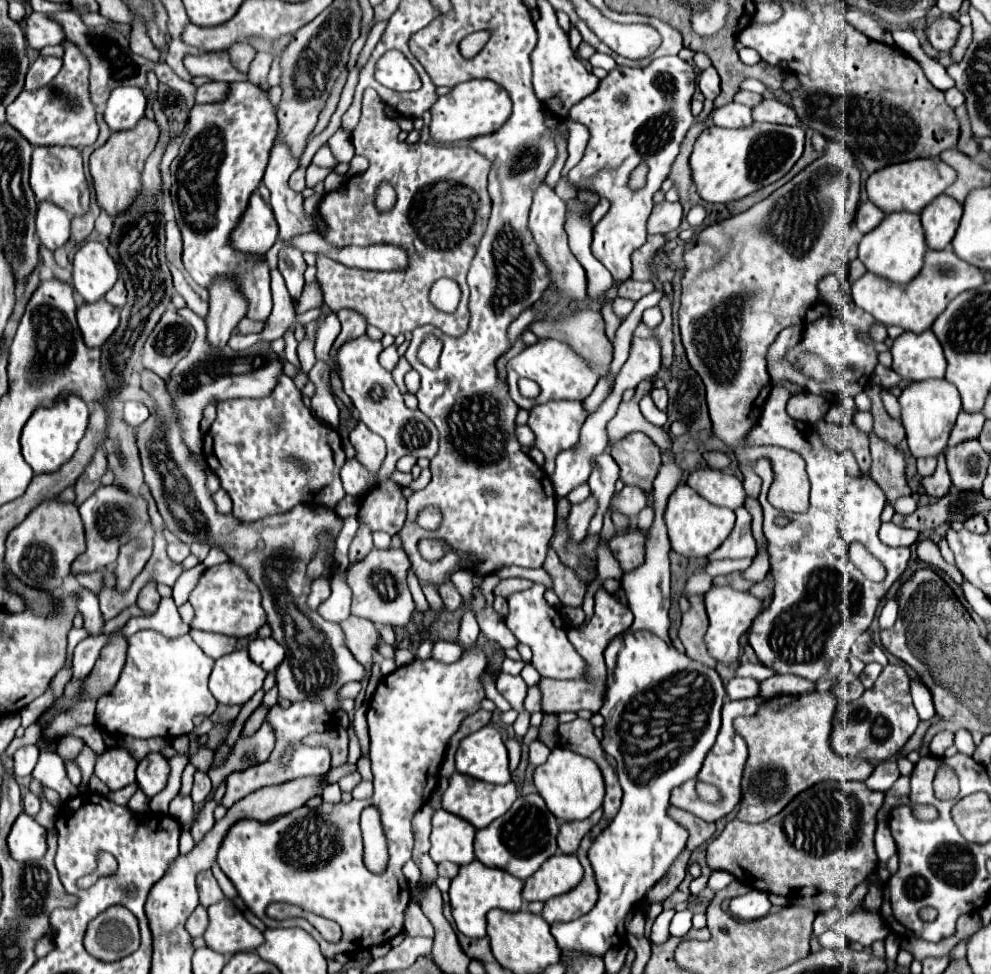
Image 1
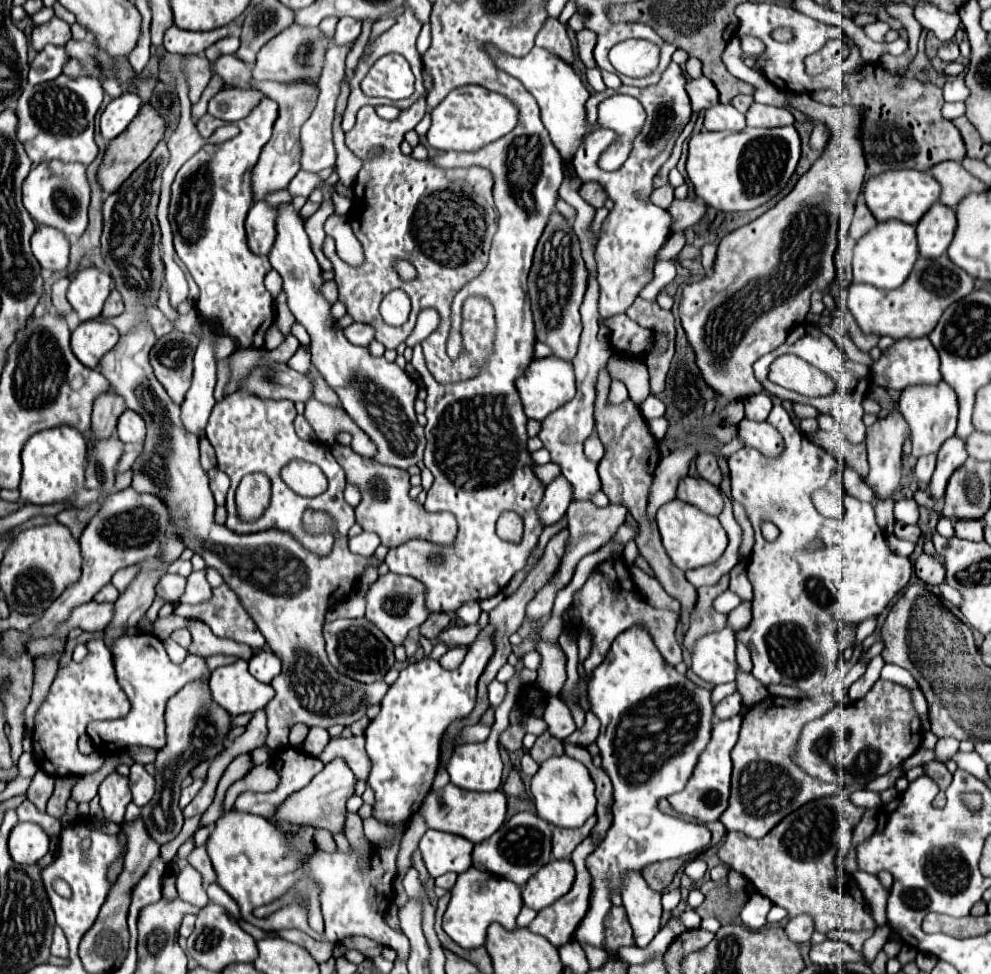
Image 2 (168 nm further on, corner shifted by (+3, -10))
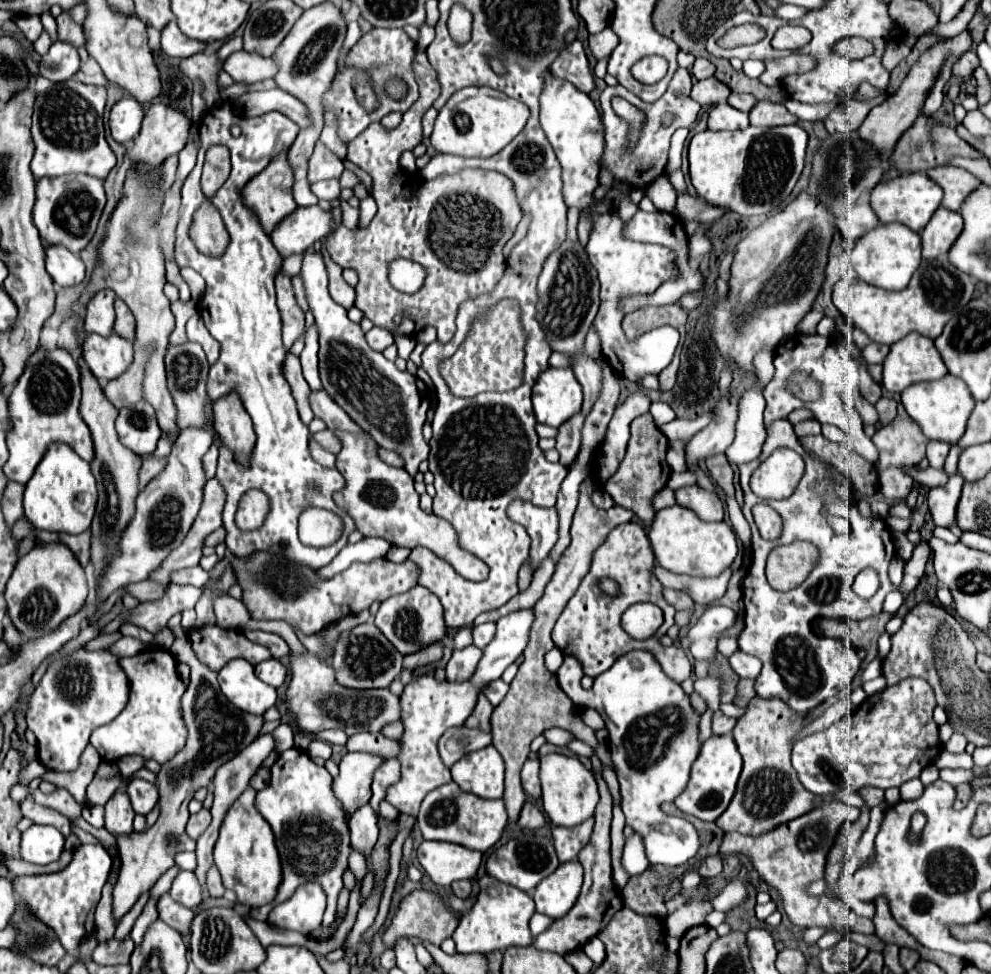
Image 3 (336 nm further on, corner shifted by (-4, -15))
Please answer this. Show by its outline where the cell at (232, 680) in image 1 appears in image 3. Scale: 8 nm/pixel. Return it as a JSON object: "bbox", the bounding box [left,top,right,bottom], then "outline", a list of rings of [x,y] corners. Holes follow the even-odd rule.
{"bbox":[217,659,277,715],"outline":[[[245,659],[229,661],[219,673],[217,681],[223,695],[241,711],[263,715],[277,701],[277,691],[257,679],[253,665]]]}

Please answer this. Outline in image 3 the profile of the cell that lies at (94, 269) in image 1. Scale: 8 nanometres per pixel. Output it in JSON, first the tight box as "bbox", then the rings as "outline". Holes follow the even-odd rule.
{"bbox":[85,289,115,335],"outline":[[[103,289],[99,291],[87,305],[87,315],[85,315],[85,333],[97,333],[97,335],[111,335],[113,323],[115,323],[115,311],[113,311],[113,301],[115,293]]]}

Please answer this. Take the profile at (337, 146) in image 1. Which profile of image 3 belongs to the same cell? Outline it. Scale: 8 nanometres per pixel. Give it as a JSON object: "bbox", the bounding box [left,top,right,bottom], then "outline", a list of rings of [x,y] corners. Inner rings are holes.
{"bbox":[339,197,359,229],"outline":[[[339,197],[339,201],[342,209],[342,225],[349,227],[349,229],[355,229],[359,225],[359,209],[351,207],[341,197]]]}

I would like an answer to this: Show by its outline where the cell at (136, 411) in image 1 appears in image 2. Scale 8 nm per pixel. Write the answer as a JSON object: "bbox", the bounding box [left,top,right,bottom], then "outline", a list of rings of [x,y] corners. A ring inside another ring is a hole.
{"bbox":[118,410,146,444],"outline":[[[124,410],[124,414],[118,418],[118,438],[122,442],[130,444],[142,444],[146,434],[146,426],[140,414],[132,410]]]}

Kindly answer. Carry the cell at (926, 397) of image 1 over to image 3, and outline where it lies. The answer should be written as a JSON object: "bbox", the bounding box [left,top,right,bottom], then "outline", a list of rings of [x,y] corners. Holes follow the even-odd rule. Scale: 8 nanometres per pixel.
{"bbox":[901,375,975,443],"outline":[[[945,375],[939,381],[931,383],[913,383],[907,387],[907,391],[901,393],[901,403],[907,409],[907,413],[921,425],[923,433],[933,441],[947,441],[947,443],[957,443],[957,439],[963,435],[967,419],[973,411],[975,401],[971,399],[971,393],[967,391],[967,385],[953,375]]]}

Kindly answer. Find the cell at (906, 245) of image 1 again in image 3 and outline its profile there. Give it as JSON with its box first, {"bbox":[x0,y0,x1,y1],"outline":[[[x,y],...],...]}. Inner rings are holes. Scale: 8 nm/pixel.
{"bbox":[841,223,921,291],"outline":[[[881,223],[867,235],[863,235],[855,243],[853,250],[843,252],[841,259],[850,261],[859,279],[863,279],[865,283],[887,291],[899,291],[907,287],[913,271],[921,263],[921,237],[903,223]]]}

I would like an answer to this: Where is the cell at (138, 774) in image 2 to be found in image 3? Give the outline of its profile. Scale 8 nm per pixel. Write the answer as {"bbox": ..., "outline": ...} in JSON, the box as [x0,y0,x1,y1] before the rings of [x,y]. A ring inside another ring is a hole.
{"bbox":[127,779,159,815],"outline":[[[133,779],[127,785],[127,795],[131,797],[131,805],[133,805],[135,813],[139,813],[139,815],[147,815],[159,801],[157,787],[153,783],[147,783],[141,779]]]}

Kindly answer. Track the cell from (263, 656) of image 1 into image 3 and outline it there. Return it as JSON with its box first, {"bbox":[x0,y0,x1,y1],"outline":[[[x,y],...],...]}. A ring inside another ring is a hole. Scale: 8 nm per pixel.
{"bbox":[255,659,287,687],"outline":[[[267,659],[255,665],[255,675],[271,687],[281,687],[287,679],[287,667],[277,659]]]}

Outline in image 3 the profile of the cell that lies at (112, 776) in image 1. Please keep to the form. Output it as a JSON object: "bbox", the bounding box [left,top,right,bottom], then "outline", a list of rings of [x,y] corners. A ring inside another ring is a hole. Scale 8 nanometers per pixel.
{"bbox":[105,791,135,835],"outline":[[[115,791],[115,795],[105,803],[105,829],[111,835],[131,835],[133,817],[135,811],[131,807],[129,795],[125,791]]]}

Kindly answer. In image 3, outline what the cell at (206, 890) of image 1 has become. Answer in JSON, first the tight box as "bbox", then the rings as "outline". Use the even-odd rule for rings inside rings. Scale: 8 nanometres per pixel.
{"bbox":[169,871,201,907],"outline":[[[179,871],[169,889],[173,899],[185,907],[197,907],[201,903],[201,885],[193,871]]]}

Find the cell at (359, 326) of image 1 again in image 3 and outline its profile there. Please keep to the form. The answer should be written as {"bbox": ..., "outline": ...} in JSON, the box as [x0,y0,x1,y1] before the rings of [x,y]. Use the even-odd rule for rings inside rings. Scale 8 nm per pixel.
{"bbox":[367,327,393,351],"outline":[[[373,327],[373,329],[367,333],[367,343],[369,343],[371,349],[383,351],[383,349],[387,349],[387,347],[393,343],[393,335],[391,335],[387,329]]]}

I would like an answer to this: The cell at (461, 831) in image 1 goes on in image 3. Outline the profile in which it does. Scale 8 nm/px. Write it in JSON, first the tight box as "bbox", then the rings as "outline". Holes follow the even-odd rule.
{"bbox":[417,841,483,887],"outline":[[[423,841],[417,847],[417,859],[435,885],[449,887],[453,881],[473,879],[483,855],[455,843]]]}

